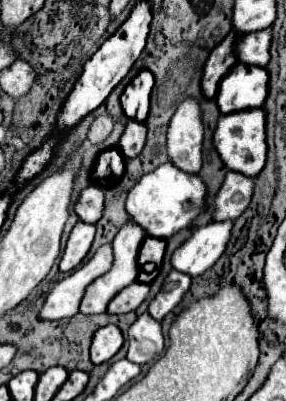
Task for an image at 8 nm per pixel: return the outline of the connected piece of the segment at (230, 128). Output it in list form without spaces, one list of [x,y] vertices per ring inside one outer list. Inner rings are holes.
[[[250,108],[242,112],[232,112],[220,118],[218,128],[214,132],[214,146],[224,160],[228,170],[242,172],[246,176],[258,176],[266,164],[266,110]]]

